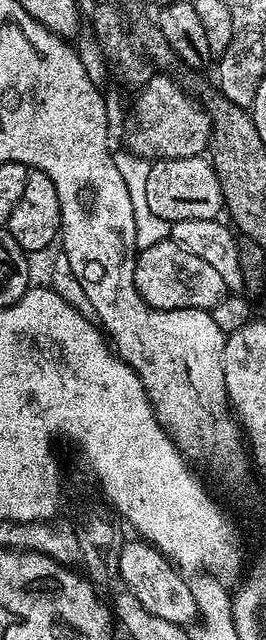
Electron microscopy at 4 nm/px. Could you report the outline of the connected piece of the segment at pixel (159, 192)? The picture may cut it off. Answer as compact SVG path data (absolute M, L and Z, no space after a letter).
M204 155L199 156L166 156L154 159L151 163L151 174L145 180L147 190L147 206L159 218L167 221L183 218L218 219L222 215L225 199L219 186L219 178L215 174L212 163Z

